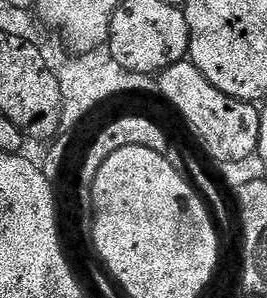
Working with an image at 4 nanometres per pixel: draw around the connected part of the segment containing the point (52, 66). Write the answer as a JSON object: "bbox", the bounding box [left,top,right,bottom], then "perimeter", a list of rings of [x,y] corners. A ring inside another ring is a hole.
{"bbox":[41,42,136,134],"perimeter":[[[50,42],[41,49],[46,68],[59,80],[59,89],[62,91],[63,116],[60,123],[60,132],[67,134],[75,130],[76,120],[80,116],[95,111],[100,99],[108,96],[120,95],[123,89],[135,89],[136,75],[119,66],[112,55],[107,52],[101,54],[65,54],[56,42]]]}

